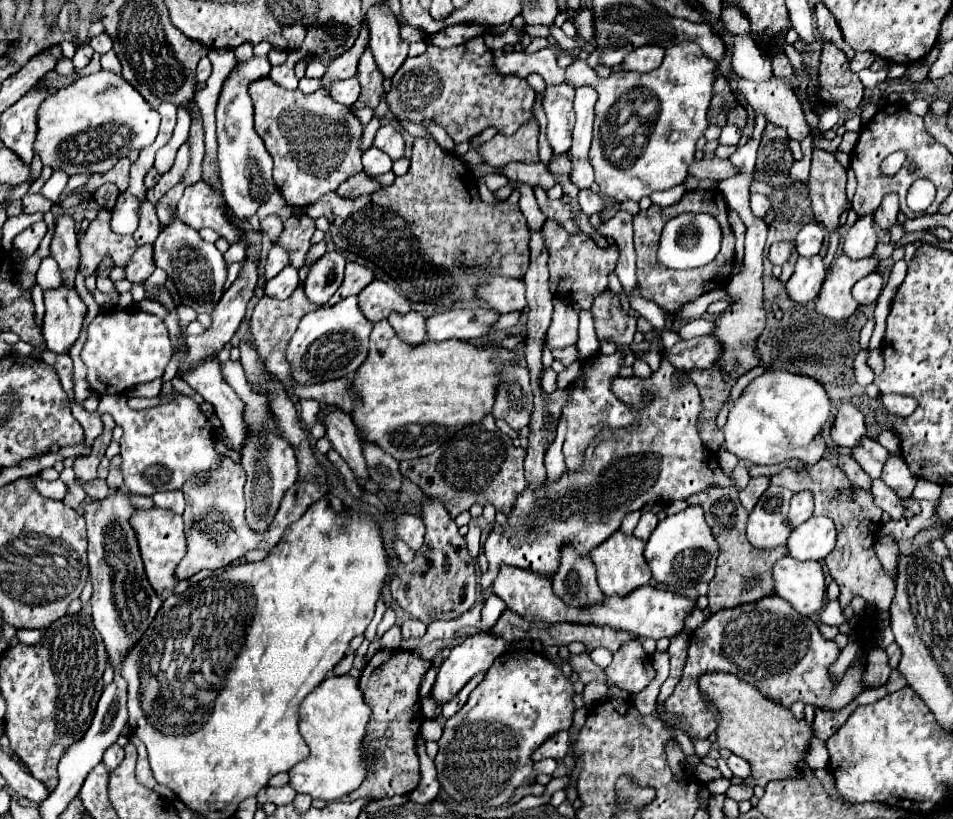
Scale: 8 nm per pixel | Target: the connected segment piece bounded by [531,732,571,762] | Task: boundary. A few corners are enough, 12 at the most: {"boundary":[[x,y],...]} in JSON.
{"boundary":[[559,732],[533,752],[533,760],[561,760],[571,748],[569,732]]}

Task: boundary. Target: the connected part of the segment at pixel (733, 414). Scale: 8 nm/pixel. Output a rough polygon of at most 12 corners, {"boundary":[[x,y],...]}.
{"boundary":[[781,370],[745,388],[727,450],[759,466],[815,464],[833,404],[821,382]]}

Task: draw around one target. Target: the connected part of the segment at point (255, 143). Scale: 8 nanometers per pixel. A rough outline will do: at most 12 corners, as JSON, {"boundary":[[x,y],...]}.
{"boundary":[[253,56],[217,102],[221,192],[249,220],[275,192],[273,160],[253,128],[251,80],[271,70]]}

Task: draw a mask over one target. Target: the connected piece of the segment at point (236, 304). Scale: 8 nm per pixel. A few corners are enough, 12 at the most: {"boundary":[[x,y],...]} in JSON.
{"boundary":[[255,244],[237,280],[223,294],[211,326],[191,338],[191,360],[217,354],[245,316],[257,286]]}

